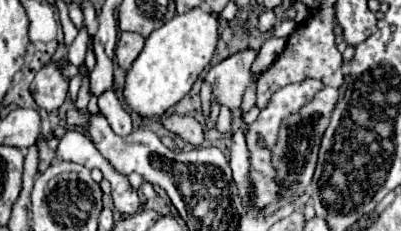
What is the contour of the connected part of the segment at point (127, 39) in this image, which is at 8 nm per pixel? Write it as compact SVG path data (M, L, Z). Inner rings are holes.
M122 33L116 43L116 63L122 69L128 69L130 63L134 63L134 59L138 57L138 51L142 51L142 47L144 47L142 35Z

